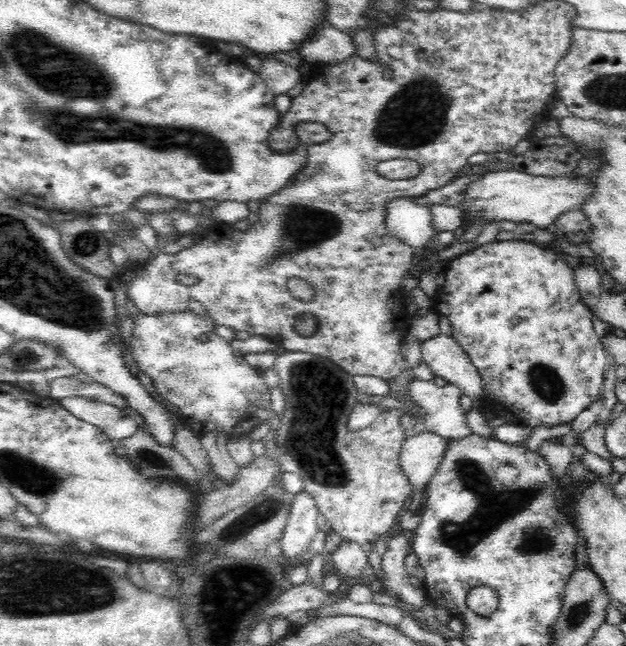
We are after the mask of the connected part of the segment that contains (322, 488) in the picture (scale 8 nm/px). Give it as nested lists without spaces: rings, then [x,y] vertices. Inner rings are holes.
[[[284,351],[274,362],[279,380],[279,388],[285,396],[285,407],[281,417],[272,426],[262,442],[272,440],[279,454],[282,472],[294,472],[303,480],[304,491],[310,493],[320,509],[343,540],[357,542],[368,555],[374,550],[374,540],[387,539],[398,524],[402,508],[409,506],[412,483],[400,467],[400,450],[409,433],[400,423],[400,416],[407,412],[398,408],[384,412],[362,431],[351,431],[347,420],[358,404],[358,388],[354,375],[347,374],[329,358],[309,352]]]

